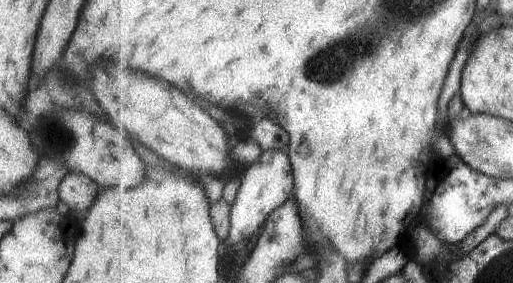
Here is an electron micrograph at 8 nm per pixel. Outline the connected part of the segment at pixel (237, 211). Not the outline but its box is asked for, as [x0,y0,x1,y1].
[229,151,296,243]

